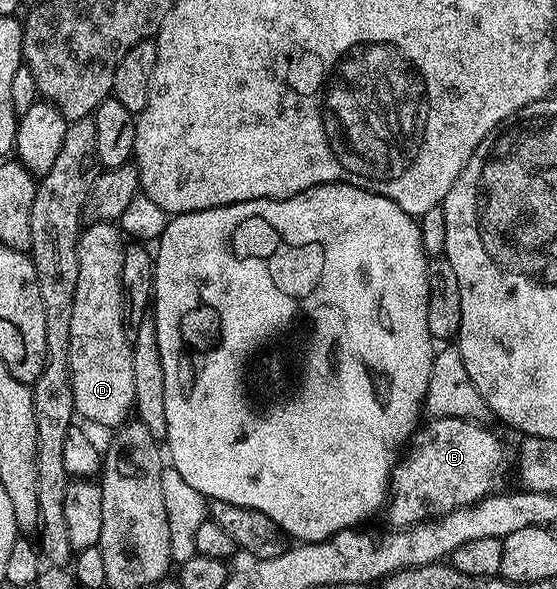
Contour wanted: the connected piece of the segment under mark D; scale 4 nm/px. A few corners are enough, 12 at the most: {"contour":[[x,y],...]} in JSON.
{"contour":[[116,223],[77,241],[73,411],[116,430],[135,402]]}

